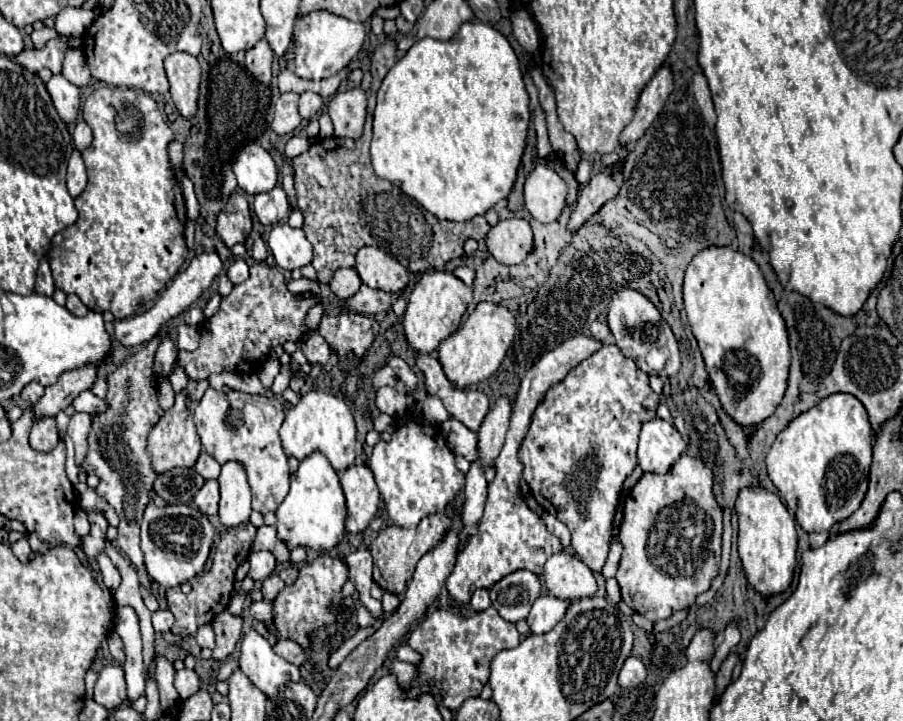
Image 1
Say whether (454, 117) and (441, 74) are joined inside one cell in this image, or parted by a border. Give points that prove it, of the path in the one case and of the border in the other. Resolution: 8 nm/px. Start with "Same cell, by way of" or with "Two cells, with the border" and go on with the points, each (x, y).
Same cell, by way of (444, 107)

